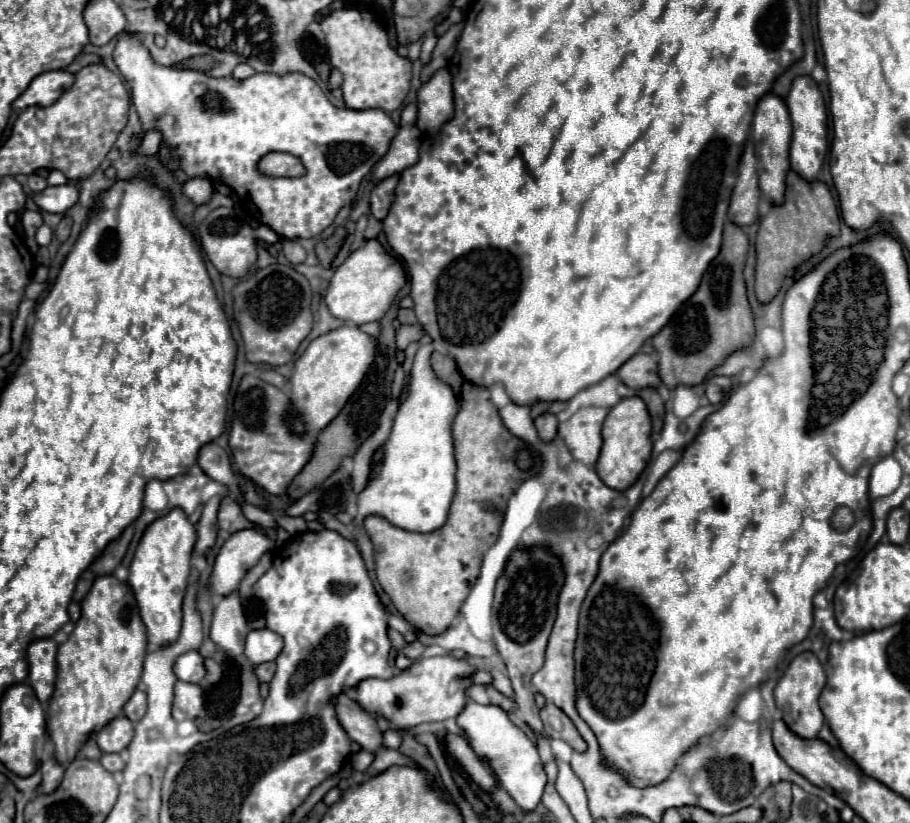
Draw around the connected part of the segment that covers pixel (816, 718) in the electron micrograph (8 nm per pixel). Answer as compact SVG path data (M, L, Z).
M811 651L799 653L789 663L787 671L783 673L783 677L779 679L779 683L775 687L775 703L783 711L783 721L795 735L799 735L803 739L817 737L821 725L824 724L824 715L819 709L819 695L821 695L823 687L825 687L825 671Z

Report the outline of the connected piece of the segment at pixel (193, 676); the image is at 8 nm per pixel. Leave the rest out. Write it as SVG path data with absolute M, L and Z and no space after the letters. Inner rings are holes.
M199 651L183 653L175 661L175 675L179 681L199 683L205 677L205 659L199 655Z

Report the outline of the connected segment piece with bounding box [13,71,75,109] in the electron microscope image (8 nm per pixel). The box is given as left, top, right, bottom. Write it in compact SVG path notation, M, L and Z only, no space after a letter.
M47 71L37 75L33 79L33 85L29 85L25 93L17 97L13 109L27 109L31 105L47 107L55 103L55 99L59 99L59 95L71 87L71 79L75 79L75 75L69 71Z

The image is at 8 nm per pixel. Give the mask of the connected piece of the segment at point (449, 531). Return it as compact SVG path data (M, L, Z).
M433 351L431 367L443 383L451 383L459 403L459 411L453 419L457 489L447 523L433 533L413 533L391 525L379 515L369 515L363 527L373 543L377 581L391 603L411 625L423 633L437 635L453 623L479 575L485 551L497 541L501 525L499 509L505 507L505 499L525 477L531 477L531 473L517 467L521 443L503 427L495 405L489 401L489 391L467 383L459 375L453 359L439 351Z

